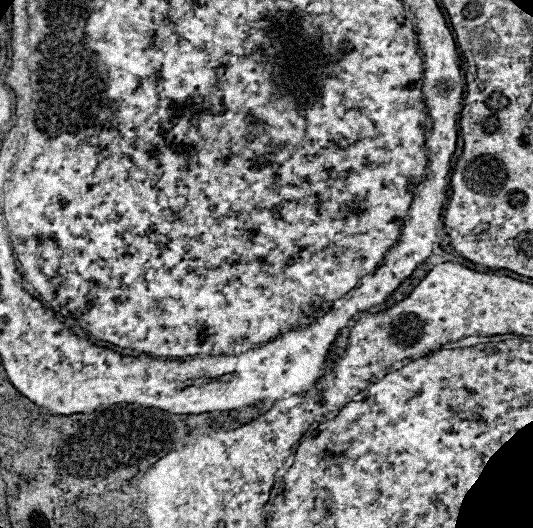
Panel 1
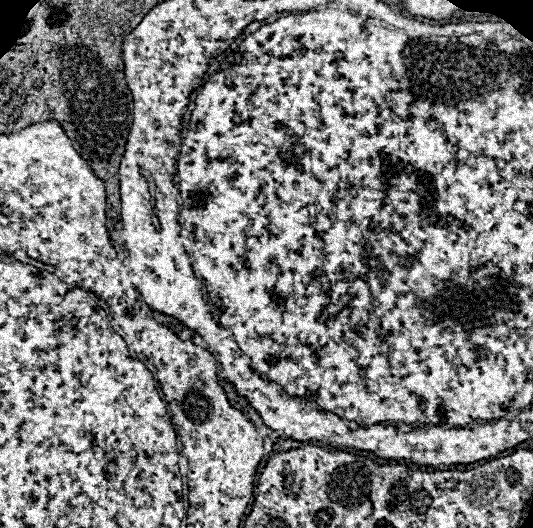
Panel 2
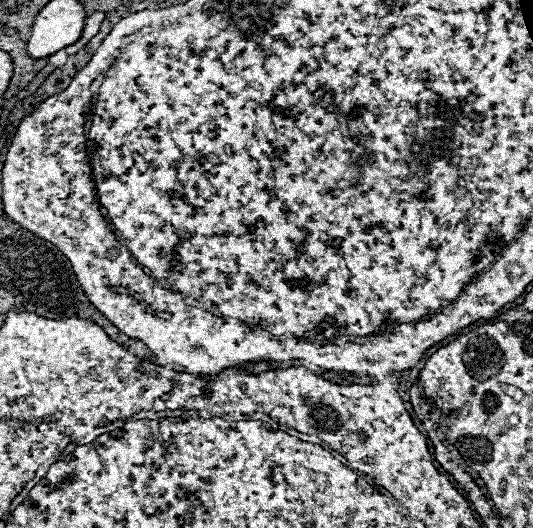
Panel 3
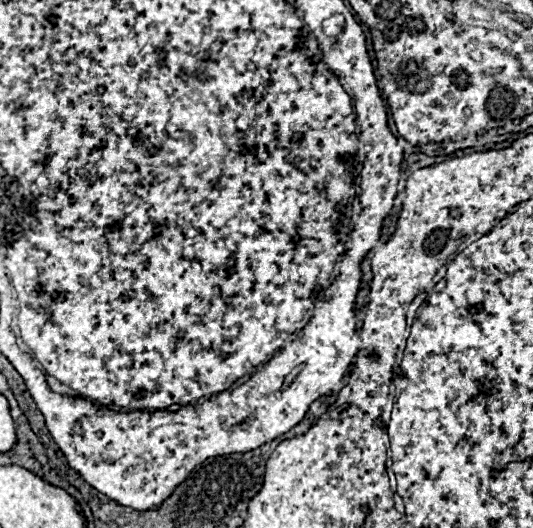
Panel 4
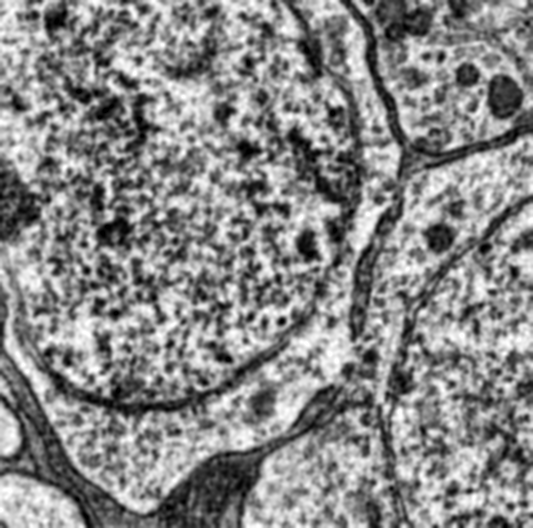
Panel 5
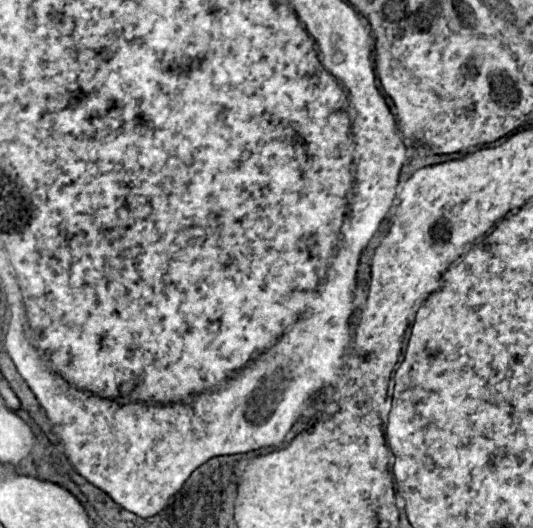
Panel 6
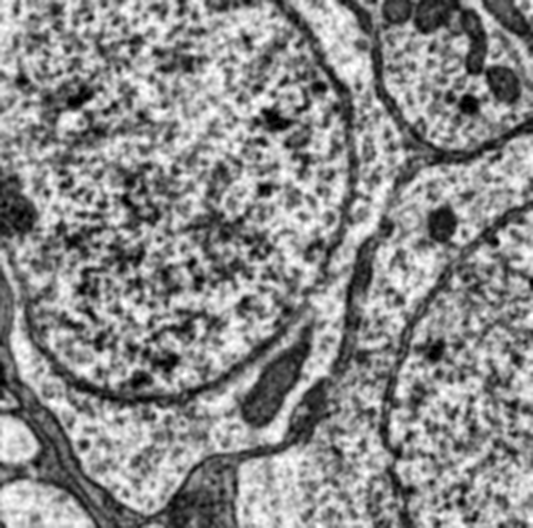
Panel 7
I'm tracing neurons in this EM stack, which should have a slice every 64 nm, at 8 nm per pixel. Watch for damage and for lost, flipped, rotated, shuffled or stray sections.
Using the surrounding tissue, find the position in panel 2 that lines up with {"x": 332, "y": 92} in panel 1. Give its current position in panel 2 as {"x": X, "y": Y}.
{"x": 437, "y": 335}

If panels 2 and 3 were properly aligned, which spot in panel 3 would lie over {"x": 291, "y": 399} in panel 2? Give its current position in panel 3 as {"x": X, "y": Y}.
{"x": 380, "y": 340}

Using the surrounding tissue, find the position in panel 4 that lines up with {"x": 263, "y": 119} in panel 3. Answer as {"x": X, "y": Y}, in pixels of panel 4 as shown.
{"x": 125, "y": 232}

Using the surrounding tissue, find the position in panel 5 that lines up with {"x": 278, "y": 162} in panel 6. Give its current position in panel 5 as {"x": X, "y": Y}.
{"x": 278, "y": 162}

